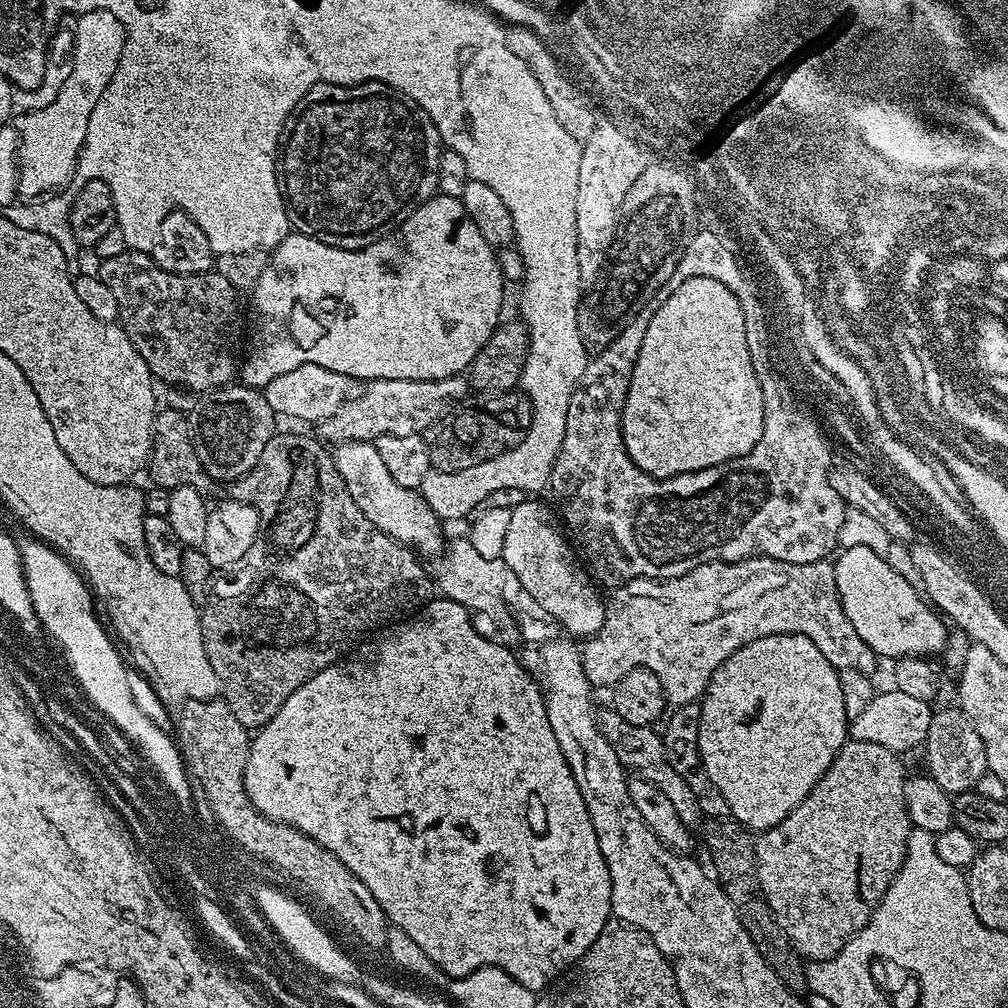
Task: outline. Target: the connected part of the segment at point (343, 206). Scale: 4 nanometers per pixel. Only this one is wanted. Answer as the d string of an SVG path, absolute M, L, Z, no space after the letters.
M367 80L365 84L313 84L300 101L292 107L286 118L284 128L280 131L278 149L278 180L282 185L284 202L288 209L288 223L295 231L310 238L318 238L330 246L339 248L365 248L385 235L384 227L393 220L399 222L412 213L417 206L437 195L439 154L442 141L436 124L405 92L399 92L381 80Z

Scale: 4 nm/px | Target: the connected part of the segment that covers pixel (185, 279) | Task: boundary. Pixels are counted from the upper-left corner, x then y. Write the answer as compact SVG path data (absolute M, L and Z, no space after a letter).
M131 250L117 254L112 258L100 260L98 266L100 266L98 269L100 280L106 282L106 286L110 286L110 291L114 294L115 300L118 301L118 323L120 327L124 329L124 333L130 338L130 342L134 342L138 354L142 354L146 366L157 381L165 380L168 384L181 384L182 387L196 392L195 394L203 394L212 388L221 388L223 384L231 384L237 379L236 339L240 336L240 304L236 301L238 289L230 286L230 281L227 278L222 278L222 274L218 274L215 270L202 274L170 274L154 263L149 253Z

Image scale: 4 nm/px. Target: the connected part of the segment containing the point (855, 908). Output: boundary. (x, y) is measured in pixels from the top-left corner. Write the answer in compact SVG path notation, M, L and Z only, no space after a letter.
M851 738L845 740L834 762L830 762L826 774L816 783L814 790L810 790L810 794L806 794L806 798L802 798L802 802L798 802L798 806L794 806L794 810L790 810L790 814L786 814L786 818L778 822L778 826L768 828L755 837L756 869L758 870L758 882L762 886L762 894L778 926L782 926L786 938L805 961L829 960L838 954L838 950L842 950L842 946L846 946L846 942L850 942L850 938L859 934L866 926L866 922L870 922L874 910L882 902L886 890L894 882L894 878L900 872L900 867L904 864L908 853L908 839L914 831L914 825L906 806L906 794L904 793L906 775L904 776L904 764L900 760L903 759L897 753L875 742L856 741Z

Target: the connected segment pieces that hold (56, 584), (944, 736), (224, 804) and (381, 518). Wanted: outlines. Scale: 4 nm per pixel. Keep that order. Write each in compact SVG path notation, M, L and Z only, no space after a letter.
M21 539L18 544L20 564L29 596L32 599L32 610L36 612L39 620L39 627L43 630L45 628L49 632L47 635L53 641L56 639L64 647L63 659L77 685L81 684L84 678L108 678L106 682L106 708L108 710L106 710L105 718L115 728L120 729L122 720L130 720L122 714L124 704L130 704L131 698L128 685L129 669L124 668L123 662L120 661L113 637L109 635L106 628L106 633L104 633L103 626L96 621L96 616L92 613L94 597L84 577L60 555L57 549L51 544L45 544L43 540L27 539L24 541Z
M959 707L933 711L922 748L925 751L924 760L928 763L927 775L950 794L973 791L976 783L989 775L986 746L982 746L982 737L978 735L978 730L974 730L974 722Z
M188 704L188 708L184 708L184 720L180 720L180 729L174 732L174 739L179 745L184 767L192 764L191 772L196 772L196 776L204 780L204 792L208 792L212 808L216 808L225 828L240 844L300 876L304 884L312 884L312 892L320 892L320 896L324 896L324 900L328 900L328 904L332 904L332 908L352 924L364 941L380 944L383 940L388 943L388 917L364 883L338 857L330 854L330 850L314 842L314 838L302 834L290 824L268 819L252 805L244 785L250 732L241 726L234 714L229 715L227 709L219 704Z
M347 440L336 444L331 453L338 474L342 474L342 482L346 482L346 490L350 490L350 498L354 498L358 510L362 510L362 514L366 514L366 518L370 518L370 522L382 530L382 534L415 550L421 557L435 557L443 551L446 539L440 533L440 517L430 510L417 489L398 486L398 482L394 482L373 441Z

